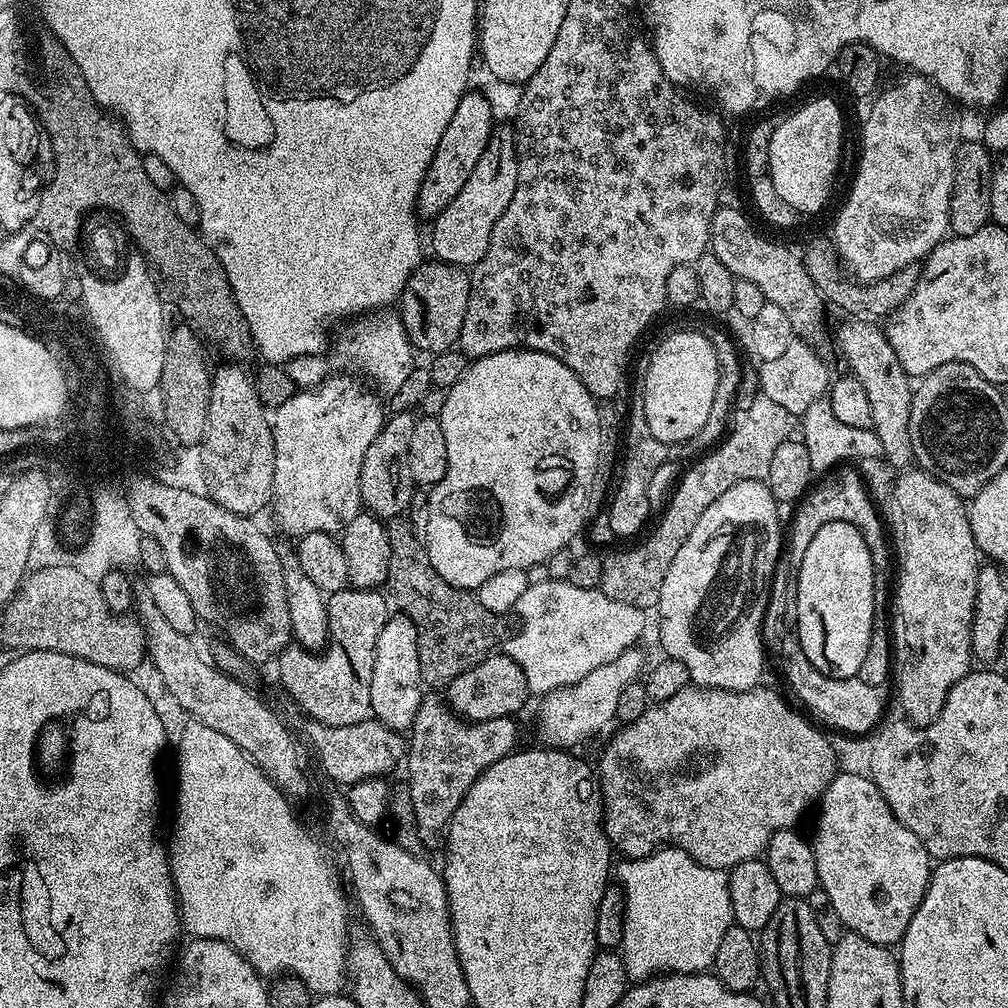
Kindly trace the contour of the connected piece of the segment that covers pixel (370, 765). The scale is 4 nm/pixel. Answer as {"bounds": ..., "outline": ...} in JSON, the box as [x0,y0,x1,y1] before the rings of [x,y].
{"bounds":[303,718,404,786],"outline":[[[375,718],[338,727],[328,727],[325,723],[309,719],[305,719],[303,723],[304,734],[312,744],[323,770],[330,779],[344,783],[344,786],[389,775],[388,772],[403,759],[404,740],[401,733]]]}

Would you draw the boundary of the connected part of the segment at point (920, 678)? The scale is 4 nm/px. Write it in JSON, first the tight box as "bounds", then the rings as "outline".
{"bounds":[890,470,982,724],"outline":[[[904,470],[896,477],[890,507],[890,540],[894,545],[894,591],[890,596],[891,655],[894,657],[894,682],[900,695],[900,708],[911,723],[929,724],[942,710],[950,690],[974,664],[970,630],[974,598],[982,557],[970,530],[965,497],[950,490],[938,478],[923,470]]]}

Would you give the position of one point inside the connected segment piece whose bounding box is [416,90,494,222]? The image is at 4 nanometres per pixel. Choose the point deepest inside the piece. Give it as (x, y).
(470, 130)

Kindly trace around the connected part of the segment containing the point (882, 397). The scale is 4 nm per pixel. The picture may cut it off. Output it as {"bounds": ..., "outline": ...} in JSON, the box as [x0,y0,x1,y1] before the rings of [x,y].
{"bounds":[836,318,915,470],"outline":[[[848,318],[836,330],[836,346],[842,354],[851,375],[861,382],[873,411],[872,430],[878,434],[883,456],[897,470],[907,469],[915,459],[910,441],[910,406],[912,382],[898,360],[897,352],[888,340],[887,333],[872,320]]]}

